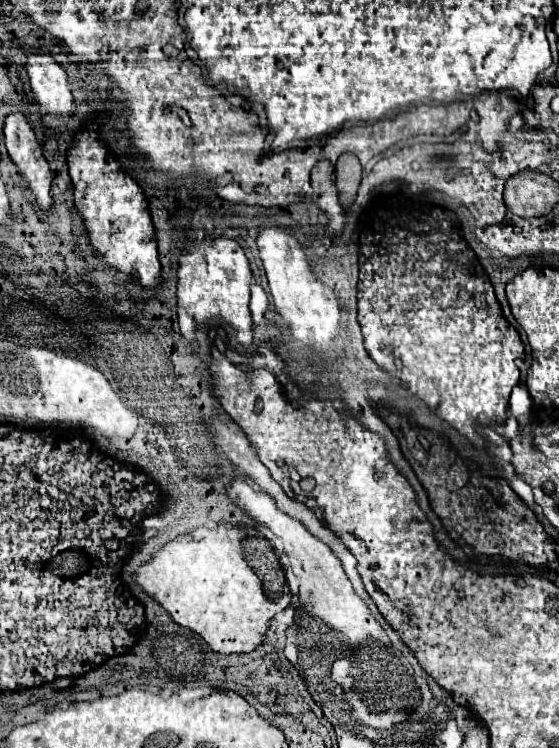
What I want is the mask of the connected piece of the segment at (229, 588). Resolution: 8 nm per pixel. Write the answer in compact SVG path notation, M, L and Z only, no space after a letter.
M230 523L194 527L164 543L132 577L176 623L198 633L210 649L224 655L250 653L260 645L268 621L290 603L288 587L276 601L264 595L262 581L246 563L242 551L242 541L250 533L248 527Z

